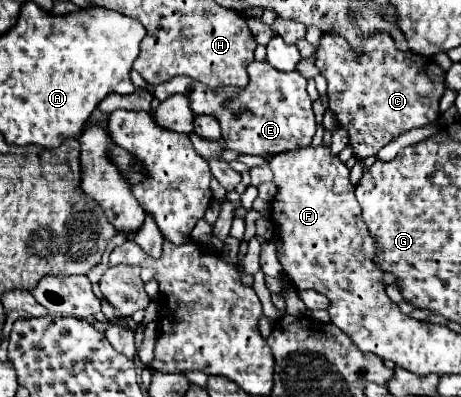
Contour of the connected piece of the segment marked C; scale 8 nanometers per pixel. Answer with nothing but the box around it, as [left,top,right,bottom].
[317,33,445,157]

